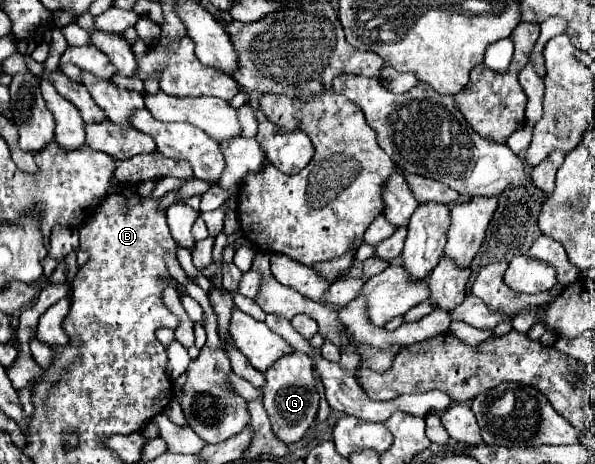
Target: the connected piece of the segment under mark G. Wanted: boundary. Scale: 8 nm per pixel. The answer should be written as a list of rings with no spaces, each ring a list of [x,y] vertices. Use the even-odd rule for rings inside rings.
[[[290,353],[276,361],[266,371],[266,385],[264,385],[264,409],[268,411],[274,435],[284,443],[296,443],[302,439],[306,429],[316,417],[318,411],[318,391],[316,391],[316,377],[314,365],[306,353]]]

